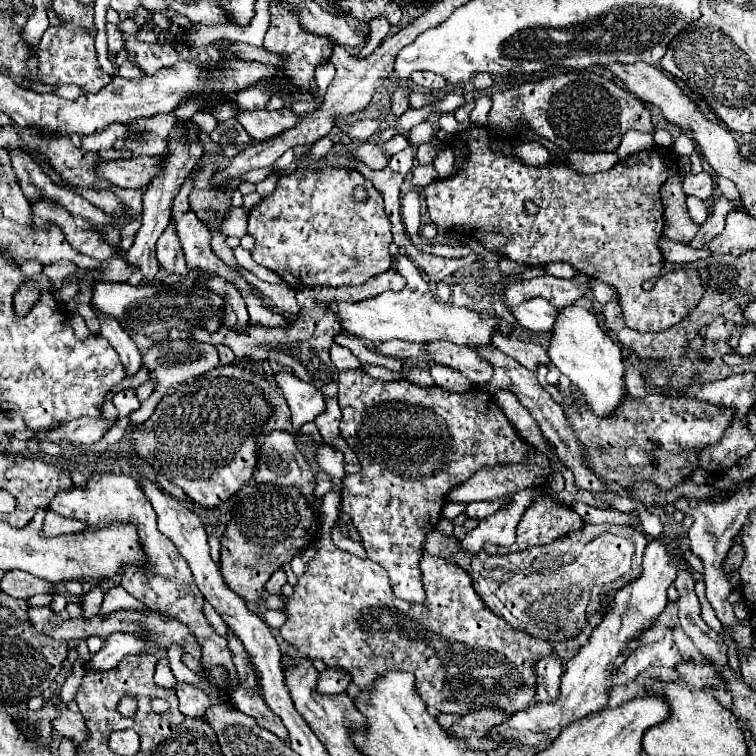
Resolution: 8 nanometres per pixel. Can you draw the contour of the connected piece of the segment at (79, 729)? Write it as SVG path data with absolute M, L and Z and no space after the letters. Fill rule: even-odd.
M68 708L62 710L62 716L54 722L54 730L62 736L68 736L74 740L74 744L80 744L88 738L88 730L86 730L86 720L84 716L78 712L70 712Z

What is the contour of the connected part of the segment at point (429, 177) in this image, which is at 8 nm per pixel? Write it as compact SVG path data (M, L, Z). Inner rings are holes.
M428 164L428 166L416 166L414 172L412 172L412 184L420 186L420 188L426 186L426 184L430 184L436 178L438 178L438 174L436 174L436 170L434 170L432 164Z

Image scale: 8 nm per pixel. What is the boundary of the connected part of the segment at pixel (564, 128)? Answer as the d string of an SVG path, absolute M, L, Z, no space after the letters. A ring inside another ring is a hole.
M568 70L562 74L540 78L538 82L524 82L510 90L494 92L492 110L488 114L488 126L492 126L498 132L498 136L508 136L512 124L518 124L518 120L528 122L536 134L552 140L554 144L570 152L576 152L576 150L614 152L626 130L642 130L642 132L654 130L650 108L646 108L640 100L636 100L636 96L632 96L628 90L618 86L614 80L598 76L594 72L586 72L586 70Z

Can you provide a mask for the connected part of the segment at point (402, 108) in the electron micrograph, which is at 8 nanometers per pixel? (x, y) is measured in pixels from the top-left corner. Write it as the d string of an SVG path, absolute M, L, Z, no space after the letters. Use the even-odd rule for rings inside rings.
M398 88L394 94L392 94L392 114L394 116L400 116L402 112L406 112L410 108L410 88Z

